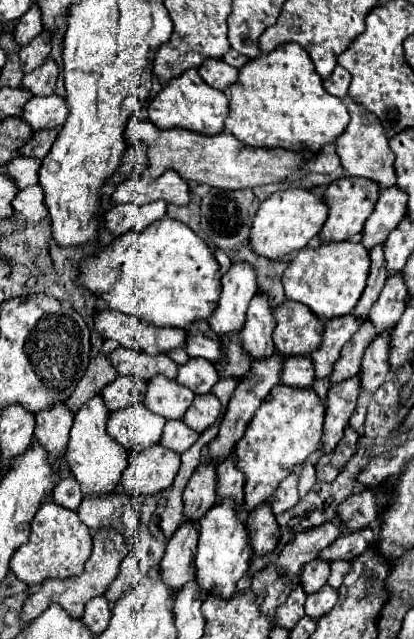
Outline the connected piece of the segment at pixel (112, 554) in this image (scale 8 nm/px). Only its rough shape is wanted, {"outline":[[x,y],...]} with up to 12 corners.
{"outline":[[114,527],[96,531],[82,575],[46,579],[32,593],[22,621],[60,603],[82,617],[104,595],[130,553]]}

